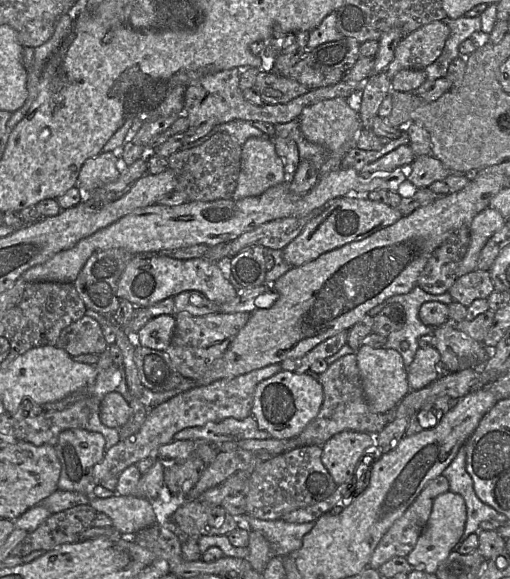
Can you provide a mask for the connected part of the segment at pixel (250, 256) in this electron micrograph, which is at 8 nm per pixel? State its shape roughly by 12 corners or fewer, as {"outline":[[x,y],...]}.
{"outline":[[250,246],[230,259],[241,287],[266,283],[268,248]]}

